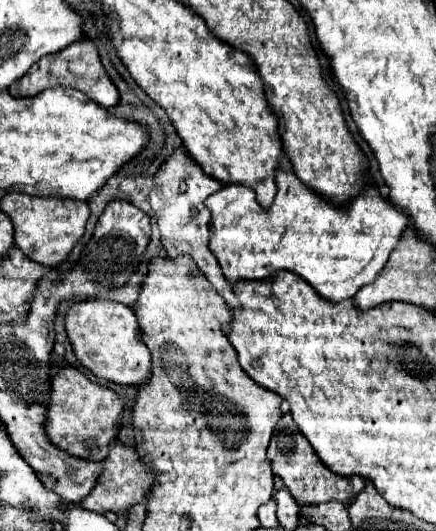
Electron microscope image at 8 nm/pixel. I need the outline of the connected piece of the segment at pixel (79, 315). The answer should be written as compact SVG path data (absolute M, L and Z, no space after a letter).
M85 300L69 308L65 316L65 332L77 360L95 376L115 384L145 384L151 376L149 348L141 340L141 330L133 310L113 300Z

